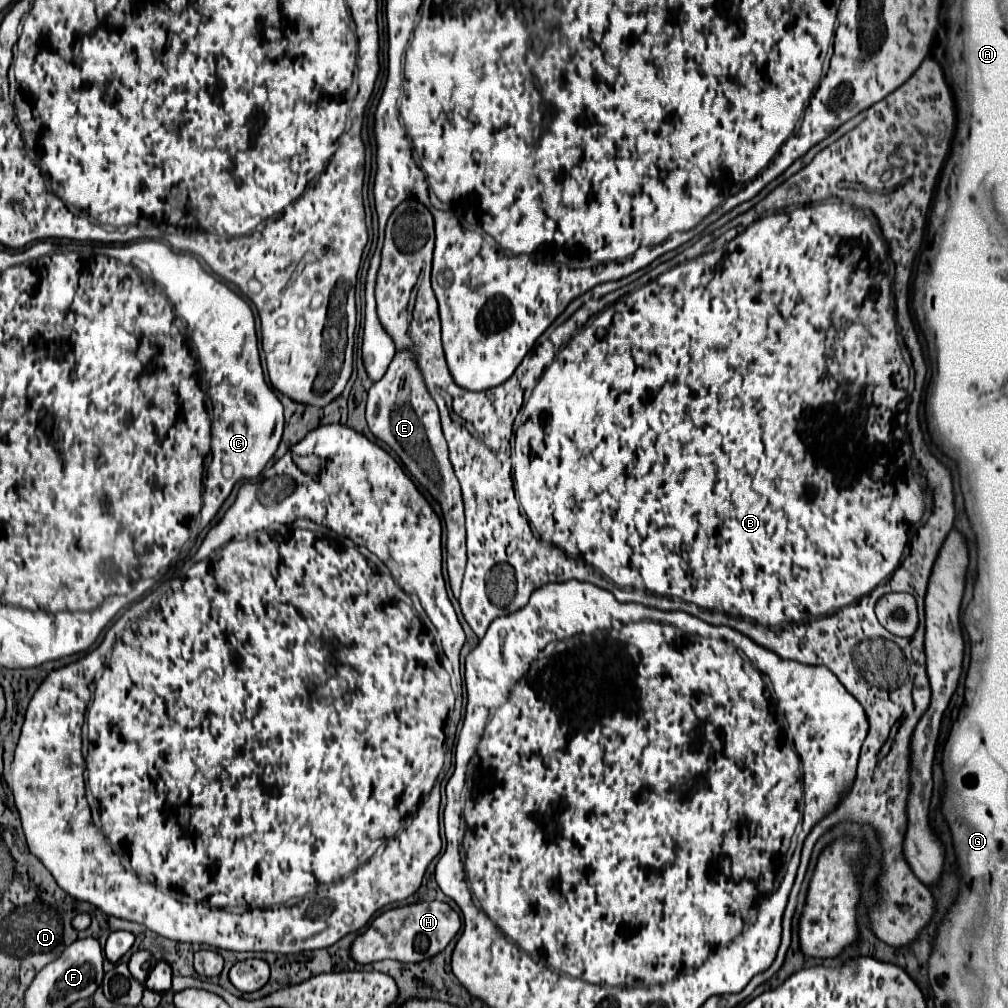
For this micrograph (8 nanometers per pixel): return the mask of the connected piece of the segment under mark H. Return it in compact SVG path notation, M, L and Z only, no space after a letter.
M417 902L403 908L393 908L373 920L365 934L357 936L351 946L351 956L359 964L371 964L377 960L399 960L399 962L423 962L439 954L459 932L461 918L445 902Z

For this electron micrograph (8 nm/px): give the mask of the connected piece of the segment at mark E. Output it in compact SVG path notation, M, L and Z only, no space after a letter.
M411 352L395 354L385 376L375 382L369 390L367 398L367 424L371 432L389 444L409 468L411 476L423 484L433 498L439 500L443 508L443 516L447 522L447 570L449 584L455 596L459 596L461 580L465 572L465 514L463 514L463 498L457 476L449 462L447 442L441 432L439 410L429 392L425 390L425 382L421 382L421 372L417 370L415 356Z

